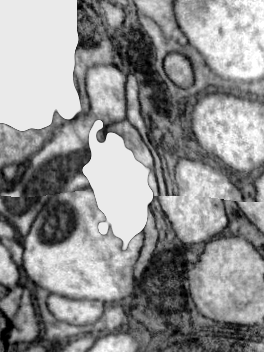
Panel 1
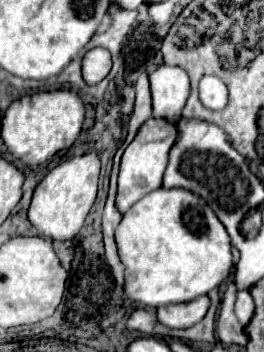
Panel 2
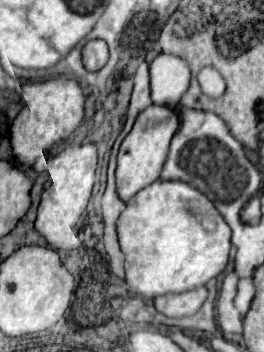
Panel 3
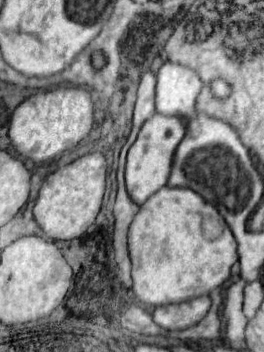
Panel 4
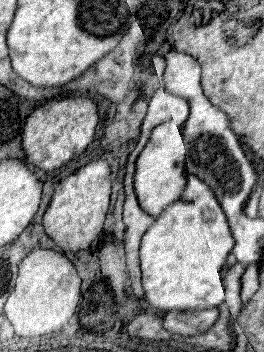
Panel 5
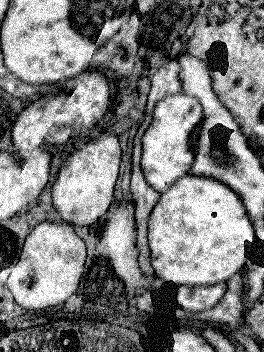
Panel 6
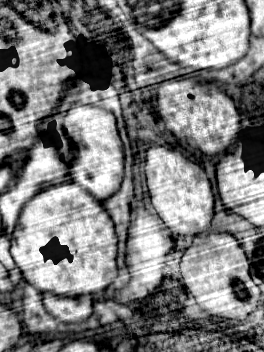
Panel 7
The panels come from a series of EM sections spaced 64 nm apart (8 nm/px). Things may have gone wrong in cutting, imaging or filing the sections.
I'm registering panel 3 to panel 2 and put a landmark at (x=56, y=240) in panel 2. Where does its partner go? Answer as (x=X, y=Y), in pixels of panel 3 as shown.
(x=60, y=249)

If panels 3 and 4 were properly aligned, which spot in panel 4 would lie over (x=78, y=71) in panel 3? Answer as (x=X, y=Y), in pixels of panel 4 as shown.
(x=80, y=79)

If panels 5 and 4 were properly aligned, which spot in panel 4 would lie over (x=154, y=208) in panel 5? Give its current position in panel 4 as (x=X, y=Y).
(x=146, y=194)

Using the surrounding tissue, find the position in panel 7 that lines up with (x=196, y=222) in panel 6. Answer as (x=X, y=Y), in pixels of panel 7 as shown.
(x=75, y=234)

